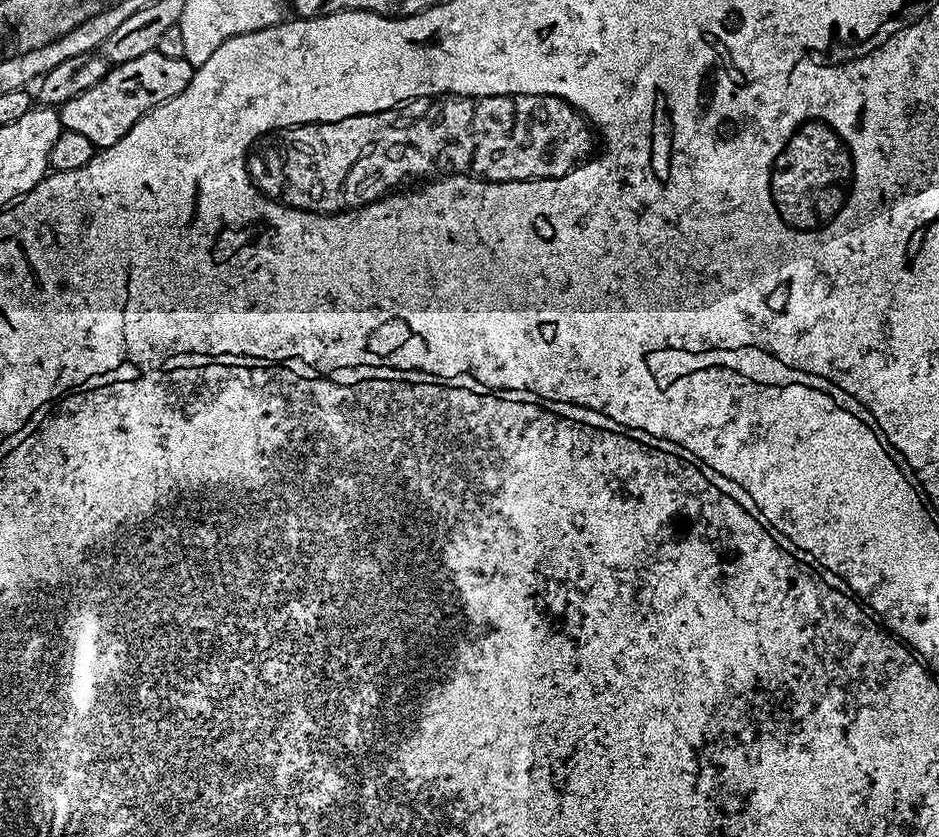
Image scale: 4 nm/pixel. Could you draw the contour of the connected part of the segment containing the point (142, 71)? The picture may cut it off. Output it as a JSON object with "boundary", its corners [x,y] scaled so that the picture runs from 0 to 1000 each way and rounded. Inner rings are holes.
{"boundary":[[[157,62],[151,69],[143,69],[133,76],[116,80],[113,93],[96,108],[87,108],[83,117],[63,125],[64,152],[67,155],[79,155],[96,165],[96,170],[105,179],[121,174],[130,160],[147,146],[164,127],[194,112],[202,98],[207,82],[202,74],[190,69],[177,69],[171,62]]]}

